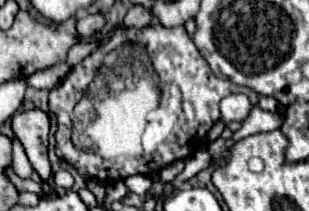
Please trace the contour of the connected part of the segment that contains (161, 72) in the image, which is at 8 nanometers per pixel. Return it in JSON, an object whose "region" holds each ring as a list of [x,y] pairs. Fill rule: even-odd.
{"region":[[[153,21],[149,27],[143,27],[135,35],[137,43],[143,43],[149,57],[153,59],[153,69],[159,75],[159,87],[161,87],[161,131],[165,131],[165,141],[149,155],[123,159],[117,163],[109,163],[107,159],[101,159],[99,155],[89,155],[87,151],[77,151],[73,143],[69,143],[69,119],[57,119],[57,133],[55,133],[55,151],[59,157],[63,157],[69,165],[73,165],[81,175],[91,175],[99,183],[109,185],[113,181],[121,181],[129,175],[149,175],[163,167],[167,167],[173,161],[187,159],[197,149],[201,149],[207,143],[209,129],[219,121],[219,101],[231,93],[245,93],[253,105],[259,103],[259,95],[251,91],[249,87],[239,87],[231,83],[229,79],[215,77],[209,63],[201,57],[197,51],[191,35],[185,31],[185,27],[161,27],[161,23]]]}

